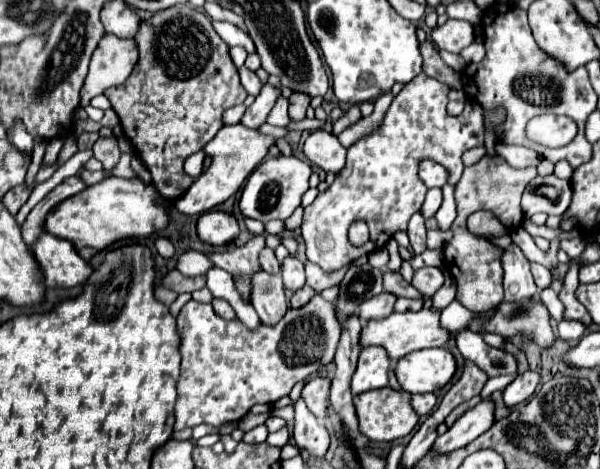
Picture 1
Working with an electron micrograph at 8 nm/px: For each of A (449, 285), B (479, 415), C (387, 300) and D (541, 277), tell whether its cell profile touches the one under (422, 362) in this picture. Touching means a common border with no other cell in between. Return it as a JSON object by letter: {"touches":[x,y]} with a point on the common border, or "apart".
{"A":"apart","B":"apart","C":"apart","D":"apart"}

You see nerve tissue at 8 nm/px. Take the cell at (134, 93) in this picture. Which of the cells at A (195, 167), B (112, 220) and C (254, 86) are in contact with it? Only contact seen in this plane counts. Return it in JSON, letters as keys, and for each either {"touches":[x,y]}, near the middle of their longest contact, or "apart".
{"A":{"touches":[184,164]},"B":{"touches":[159,193]},"C":{"touches":[241,82]}}

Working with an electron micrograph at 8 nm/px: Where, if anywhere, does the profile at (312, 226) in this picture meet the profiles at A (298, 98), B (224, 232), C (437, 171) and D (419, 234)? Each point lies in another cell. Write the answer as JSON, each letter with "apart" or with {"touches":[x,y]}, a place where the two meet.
{"A":"apart","B":"apart","C":{"touches":[418,173]},"D":{"touches":[409,219]}}

